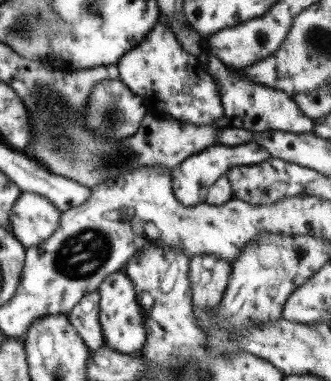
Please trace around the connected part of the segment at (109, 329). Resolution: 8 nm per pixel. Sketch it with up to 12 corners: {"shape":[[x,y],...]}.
{"shape":[[123,271],[97,291],[105,346],[139,352],[147,327],[133,281]]}

